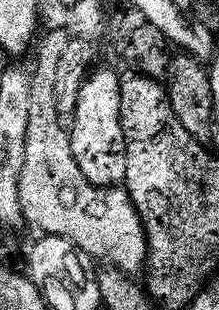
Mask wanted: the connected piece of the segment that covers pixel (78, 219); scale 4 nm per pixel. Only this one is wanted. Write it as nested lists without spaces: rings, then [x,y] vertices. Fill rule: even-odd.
[[[48,29],[43,35],[43,38],[42,36],[38,38],[33,49],[35,73],[33,69],[29,77],[31,106],[27,108],[25,147],[21,175],[17,183],[24,222],[28,226],[32,225],[33,228],[40,229],[38,231],[40,234],[69,239],[82,253],[86,253],[92,259],[100,257],[108,266],[120,269],[125,274],[135,275],[138,269],[140,272],[144,268],[147,259],[147,233],[143,230],[139,212],[135,209],[135,204],[131,201],[126,188],[100,187],[89,183],[89,179],[81,175],[81,167],[77,167],[77,159],[73,159],[68,130],[64,122],[63,125],[59,122],[62,121],[61,114],[55,110],[55,90],[49,87],[49,79],[57,75],[57,63],[69,44],[69,33],[63,29]]]

